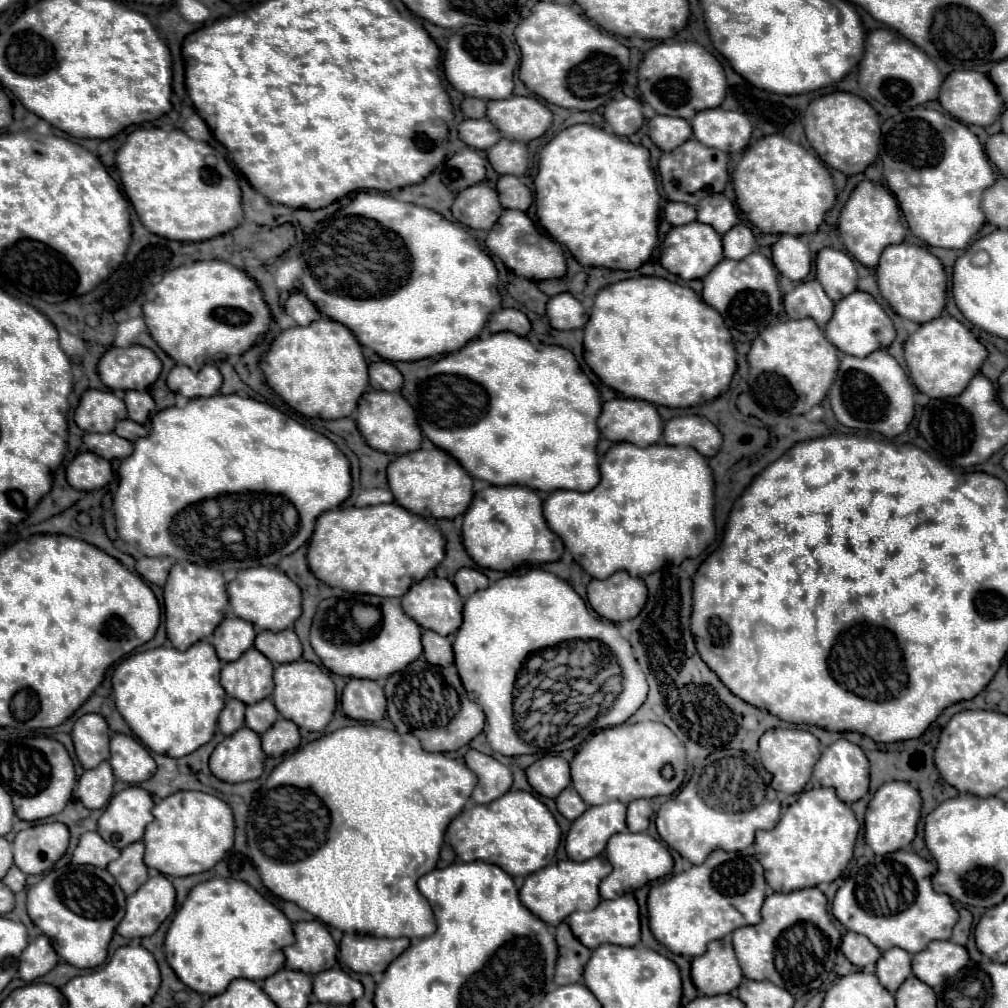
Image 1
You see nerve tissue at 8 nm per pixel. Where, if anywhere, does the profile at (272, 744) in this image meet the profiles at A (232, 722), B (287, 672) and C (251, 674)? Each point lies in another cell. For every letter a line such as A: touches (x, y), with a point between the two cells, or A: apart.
A: apart
B: touches (292, 721)
C: apart

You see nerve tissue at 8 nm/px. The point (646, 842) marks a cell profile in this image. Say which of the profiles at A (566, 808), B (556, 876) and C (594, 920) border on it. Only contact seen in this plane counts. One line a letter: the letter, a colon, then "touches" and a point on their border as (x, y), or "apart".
A: apart
B: touches (606, 876)
C: touches (618, 896)

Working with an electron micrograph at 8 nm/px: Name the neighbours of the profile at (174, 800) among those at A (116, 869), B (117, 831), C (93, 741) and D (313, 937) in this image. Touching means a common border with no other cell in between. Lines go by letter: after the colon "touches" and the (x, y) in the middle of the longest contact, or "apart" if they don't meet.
A: touches (143, 855)
B: touches (149, 821)
C: apart
D: apart

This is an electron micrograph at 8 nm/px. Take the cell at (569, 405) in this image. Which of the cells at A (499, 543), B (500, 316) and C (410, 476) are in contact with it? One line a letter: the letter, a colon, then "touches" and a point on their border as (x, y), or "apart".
A: touches (516, 485)
B: touches (509, 331)
C: touches (454, 459)

